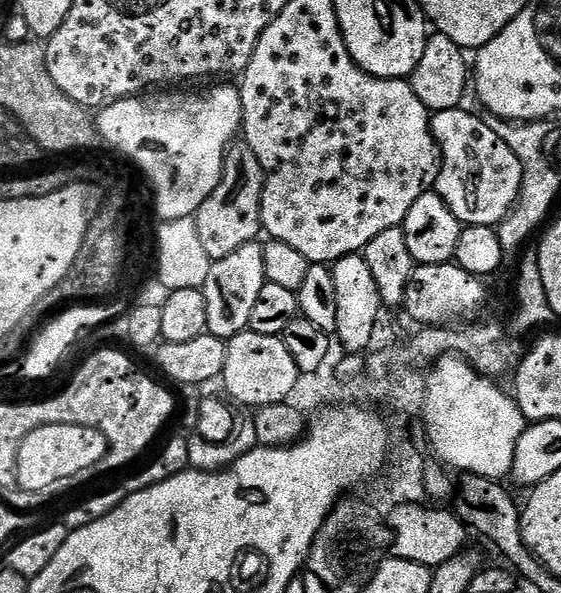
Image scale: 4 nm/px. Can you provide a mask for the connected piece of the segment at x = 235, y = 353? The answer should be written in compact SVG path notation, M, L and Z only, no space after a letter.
M246 329L228 340L227 361L221 374L224 394L246 409L284 403L287 393L295 387L298 374L295 357L287 353L287 345L280 335L264 335Z

